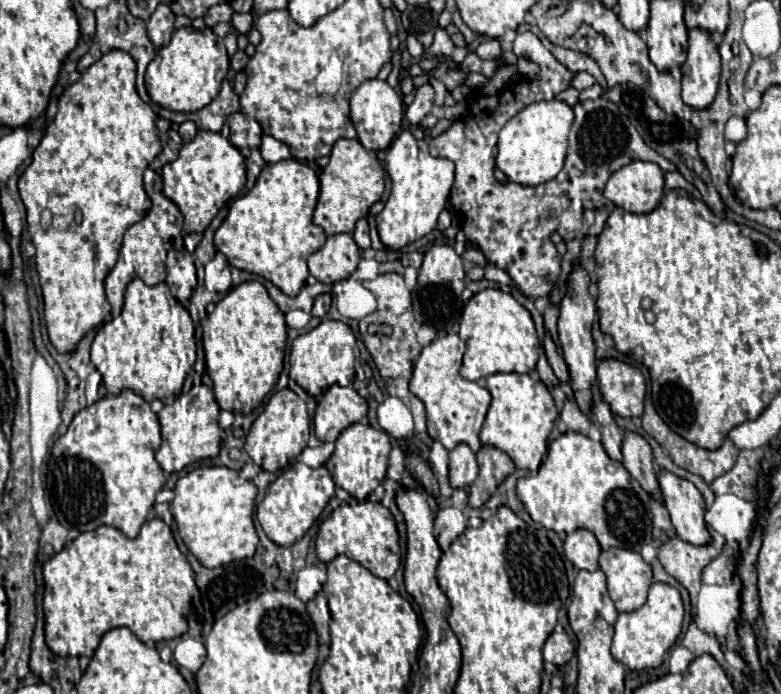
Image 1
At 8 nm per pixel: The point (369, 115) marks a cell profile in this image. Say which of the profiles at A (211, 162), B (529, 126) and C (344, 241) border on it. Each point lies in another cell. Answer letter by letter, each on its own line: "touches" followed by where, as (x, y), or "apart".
A: apart
B: apart
C: apart

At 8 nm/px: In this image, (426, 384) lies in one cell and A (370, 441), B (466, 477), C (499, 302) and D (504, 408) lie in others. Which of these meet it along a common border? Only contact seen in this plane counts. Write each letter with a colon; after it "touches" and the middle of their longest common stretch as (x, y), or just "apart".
A: apart
B: touches (463, 443)
C: touches (462, 359)
D: touches (486, 413)

